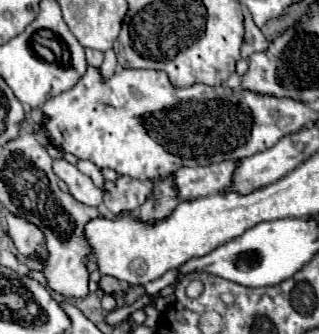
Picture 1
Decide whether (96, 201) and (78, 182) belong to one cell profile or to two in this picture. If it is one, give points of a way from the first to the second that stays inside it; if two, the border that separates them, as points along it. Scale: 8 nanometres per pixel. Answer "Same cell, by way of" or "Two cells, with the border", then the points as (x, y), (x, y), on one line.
Same cell, by way of (86, 190)

